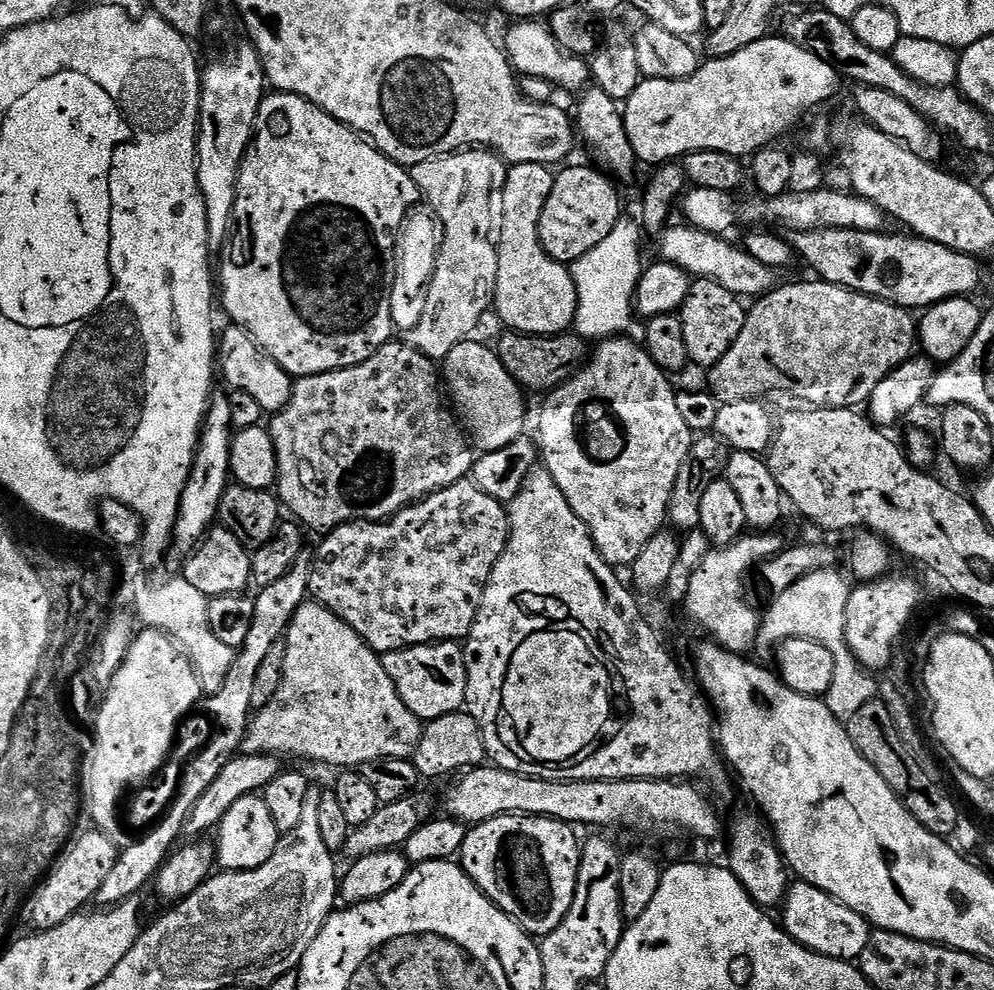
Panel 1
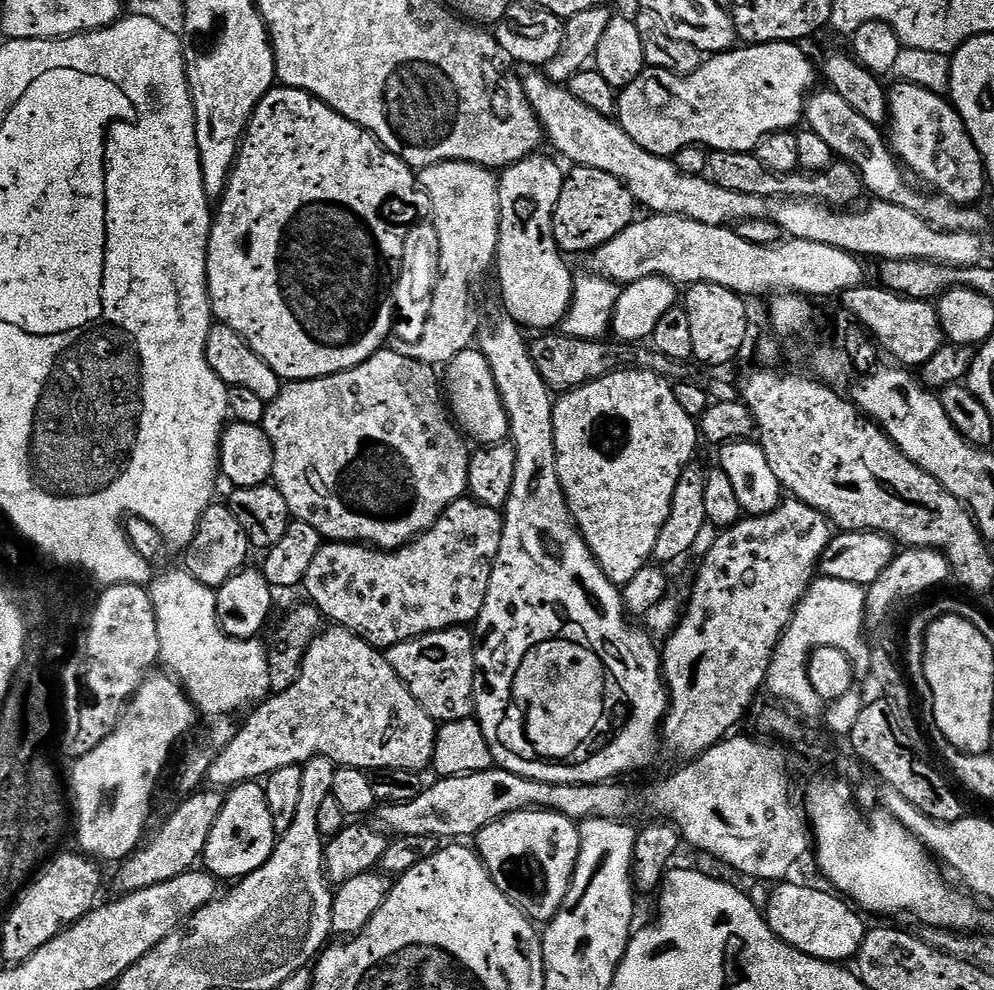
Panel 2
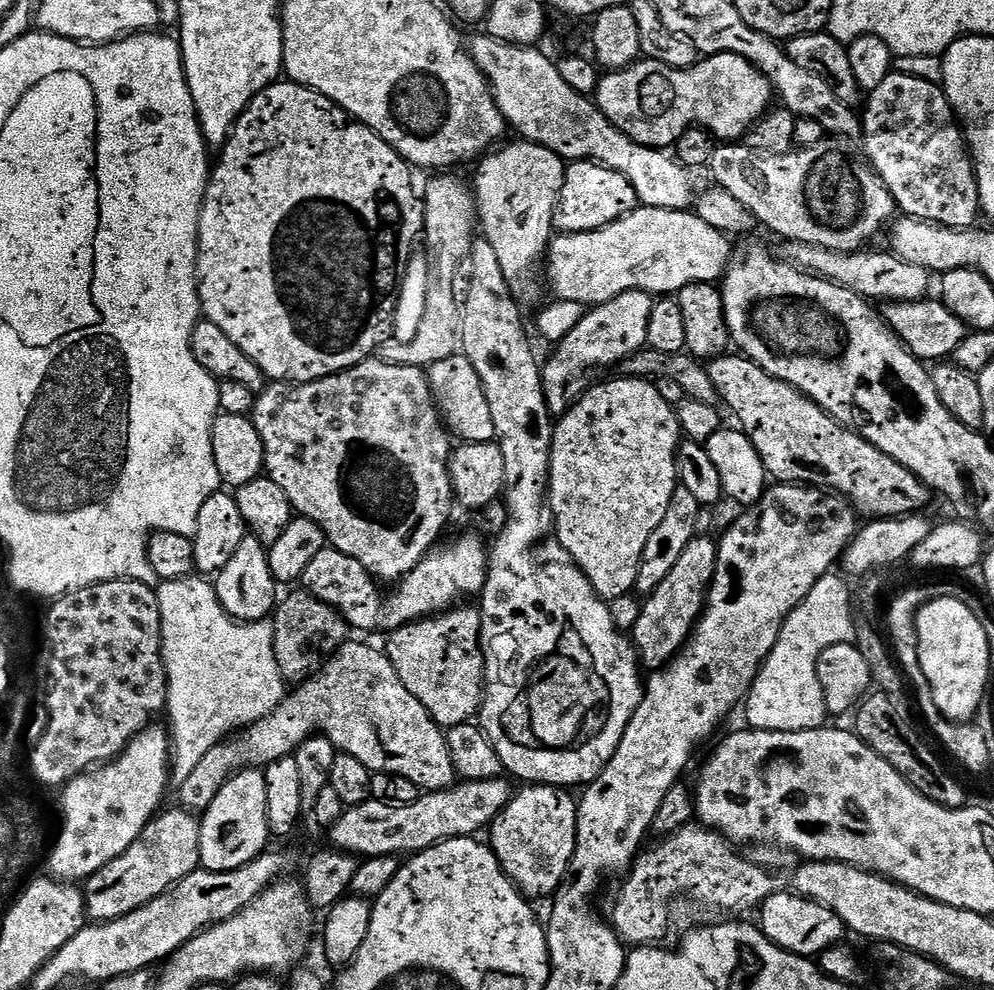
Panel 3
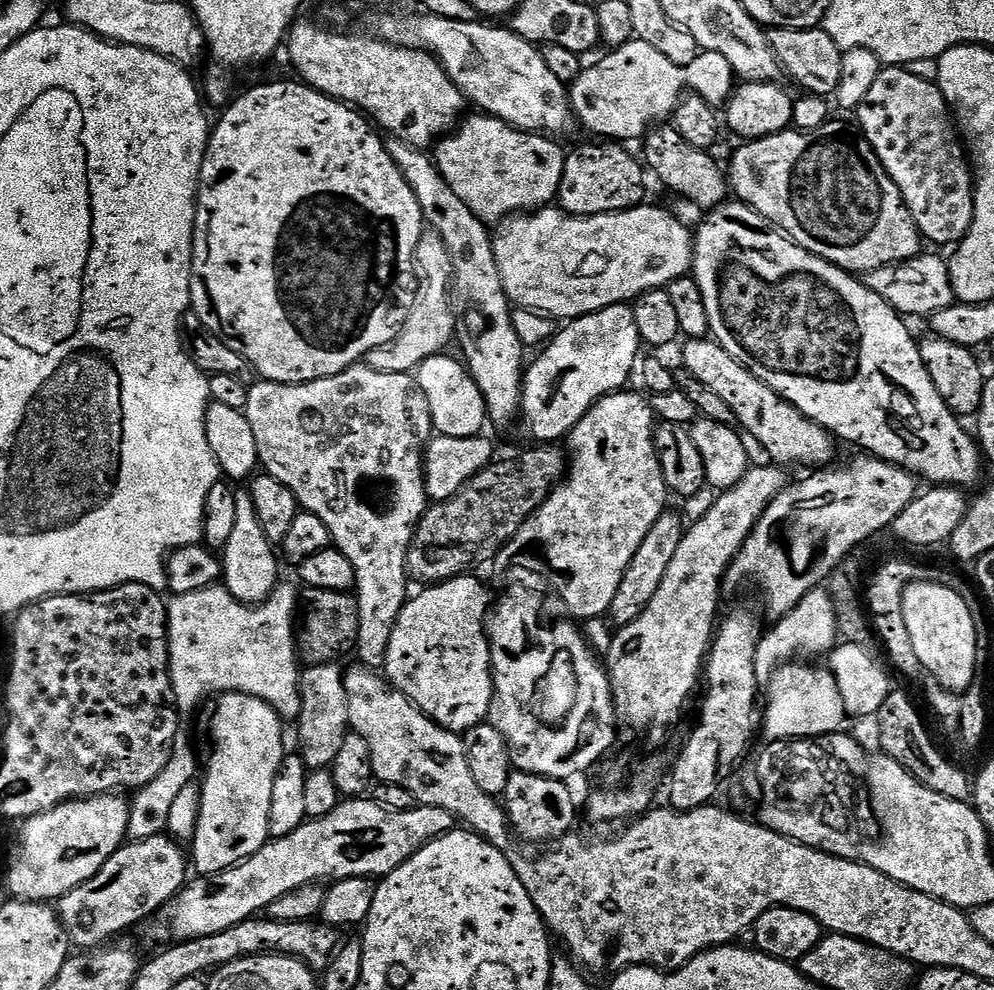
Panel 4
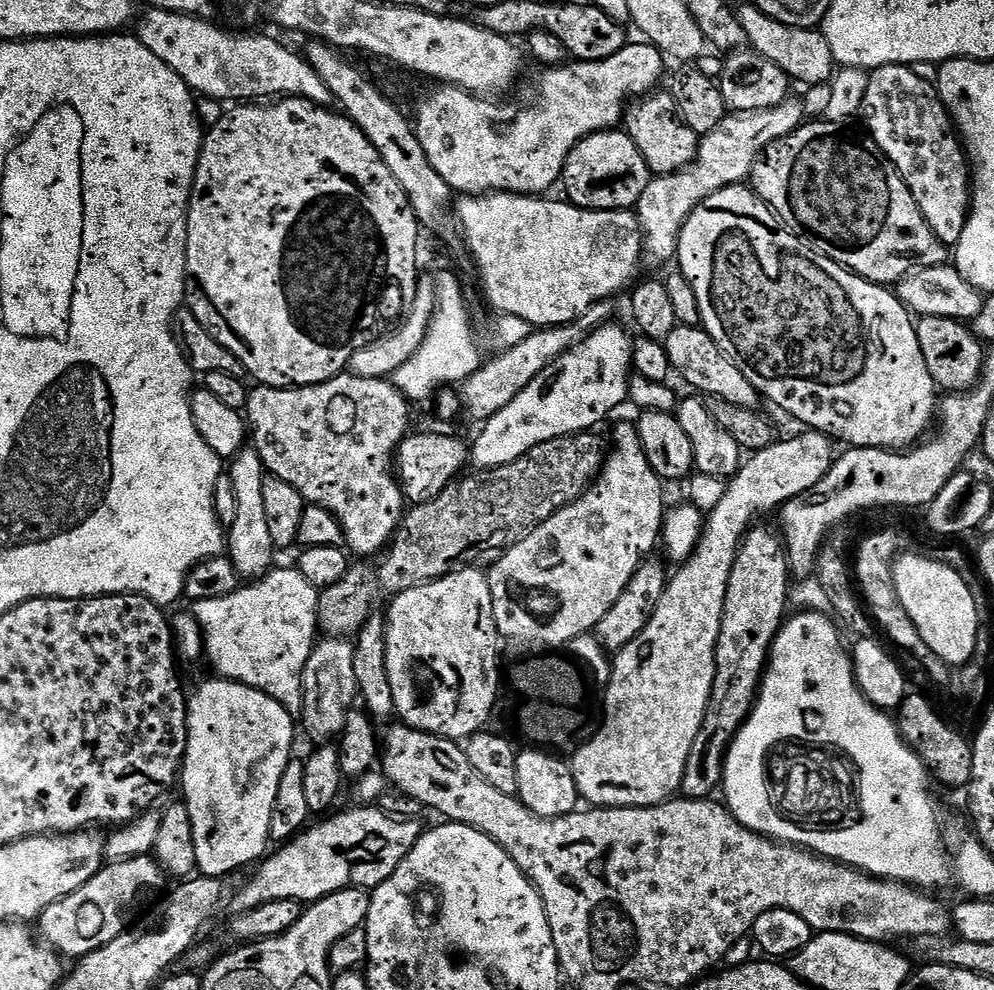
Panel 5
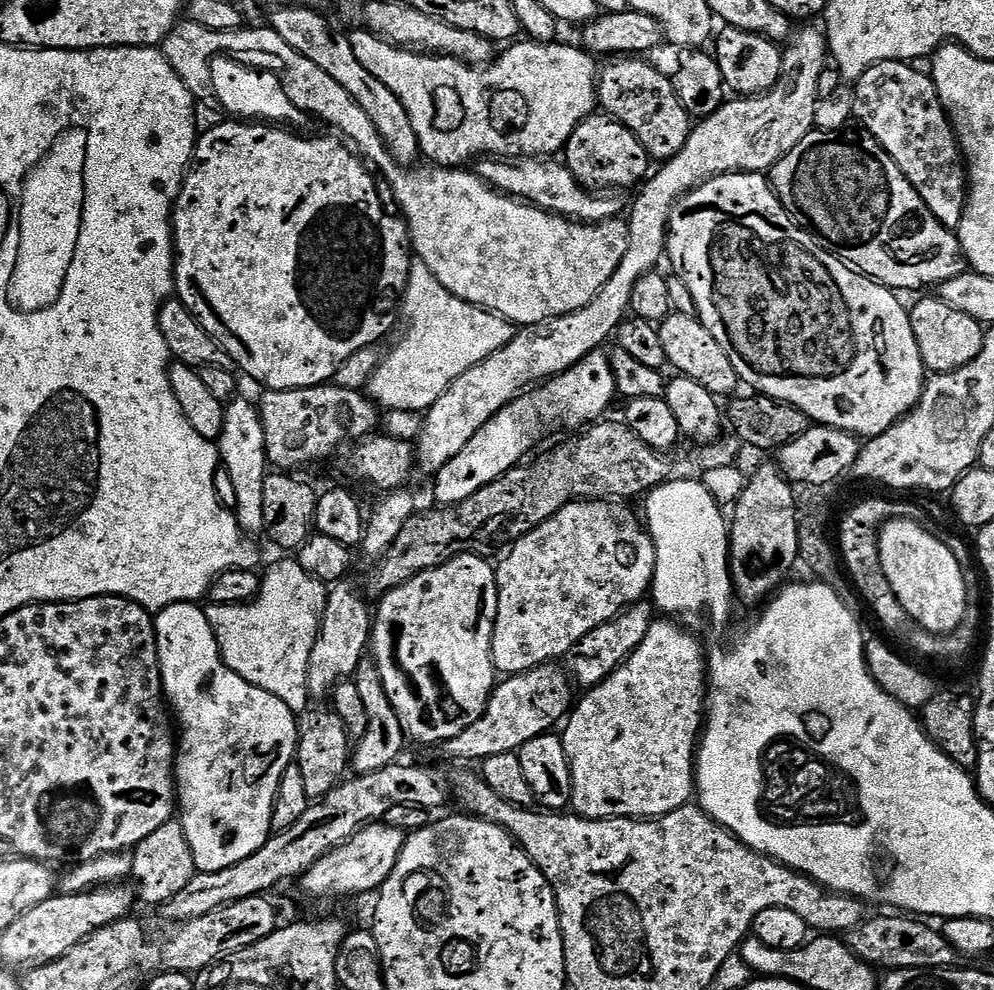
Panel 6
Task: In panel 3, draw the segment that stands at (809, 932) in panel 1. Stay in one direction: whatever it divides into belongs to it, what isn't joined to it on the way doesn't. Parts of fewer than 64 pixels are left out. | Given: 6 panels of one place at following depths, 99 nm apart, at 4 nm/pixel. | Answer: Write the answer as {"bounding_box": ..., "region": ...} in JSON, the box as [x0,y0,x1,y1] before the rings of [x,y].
{"bounding_box":[758,891,846,958],"region":[[[776,891],[772,896],[764,899],[758,909],[758,915],[760,915],[758,927],[766,934],[766,938],[770,938],[770,942],[792,952],[795,956],[816,958],[828,948],[839,945],[844,940],[846,929],[842,918],[838,918],[834,910],[808,900],[804,896],[798,896],[795,891],[787,891]]]}

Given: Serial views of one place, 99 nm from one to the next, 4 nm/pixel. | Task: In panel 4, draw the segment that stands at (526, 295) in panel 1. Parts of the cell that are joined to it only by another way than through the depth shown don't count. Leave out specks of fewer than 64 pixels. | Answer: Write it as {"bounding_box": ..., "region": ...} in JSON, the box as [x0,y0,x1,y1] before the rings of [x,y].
{"bounding_box":[435,115,565,226],"region":[[[469,115],[455,131],[435,145],[436,168],[446,178],[450,190],[454,190],[454,194],[458,194],[458,198],[462,198],[462,202],[466,202],[466,206],[474,210],[476,217],[489,226],[499,225],[517,214],[528,214],[551,205],[560,191],[565,149],[560,149],[556,145],[559,143],[551,135],[521,132],[519,128],[513,128],[497,116],[475,115]]]}

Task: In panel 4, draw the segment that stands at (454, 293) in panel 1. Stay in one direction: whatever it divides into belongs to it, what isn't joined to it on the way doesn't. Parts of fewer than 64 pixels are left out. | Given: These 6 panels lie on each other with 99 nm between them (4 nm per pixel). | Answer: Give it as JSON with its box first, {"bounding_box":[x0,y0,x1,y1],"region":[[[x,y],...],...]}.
{"bounding_box":[366,231,457,374],"region":[[[429,231],[420,239],[416,251],[416,297],[414,310],[395,340],[386,346],[370,350],[366,357],[369,368],[382,370],[382,374],[415,373],[426,358],[434,358],[445,351],[448,343],[453,343],[456,335],[457,313],[454,311],[454,281],[452,279],[452,259],[448,248],[437,232]]]}

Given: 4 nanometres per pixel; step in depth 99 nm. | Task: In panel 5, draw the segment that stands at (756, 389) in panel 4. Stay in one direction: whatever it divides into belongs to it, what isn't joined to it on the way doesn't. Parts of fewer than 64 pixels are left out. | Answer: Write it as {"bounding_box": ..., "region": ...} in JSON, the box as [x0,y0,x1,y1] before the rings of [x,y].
{"bounding_box":[662,324,762,408],"region":[[[681,324],[662,343],[672,363],[673,373],[677,377],[680,375],[690,387],[704,392],[700,394],[705,397],[717,396],[743,408],[756,408],[761,403],[762,397],[756,387],[749,382],[746,374],[742,374],[742,370],[738,370],[738,366],[734,366],[734,362],[730,362],[728,355],[703,327],[691,328]]]}

